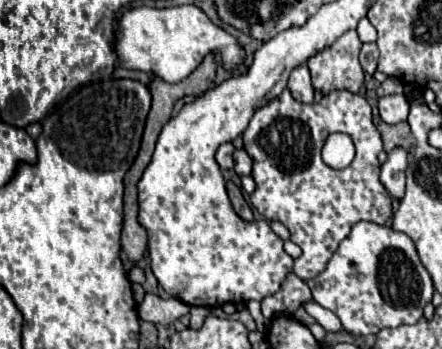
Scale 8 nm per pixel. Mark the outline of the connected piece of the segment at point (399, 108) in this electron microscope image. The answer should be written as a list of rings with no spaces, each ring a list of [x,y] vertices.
[[[392,94],[392,96],[380,98],[378,110],[380,110],[380,116],[386,124],[398,124],[408,118],[410,104],[404,94]]]

